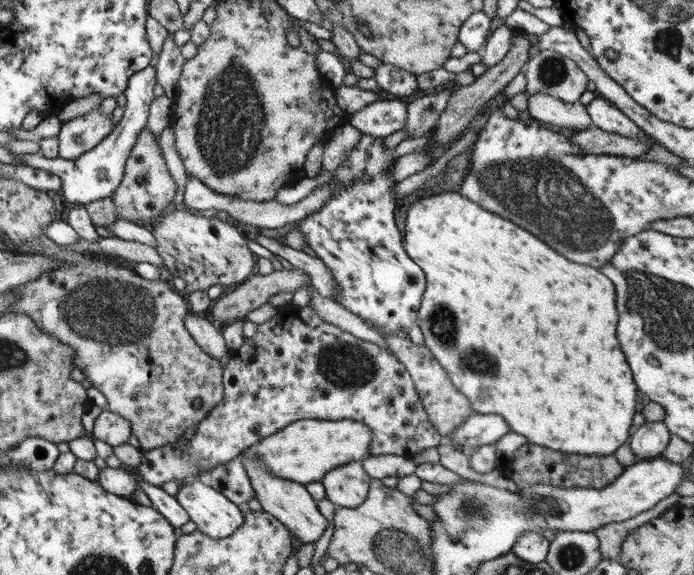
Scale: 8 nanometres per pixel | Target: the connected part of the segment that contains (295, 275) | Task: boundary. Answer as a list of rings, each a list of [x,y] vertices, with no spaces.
[[[283,269],[268,275],[250,276],[239,287],[219,298],[210,308],[208,317],[216,324],[243,319],[249,312],[266,305],[268,300],[282,292],[294,293],[298,288],[311,288],[310,275],[300,269]]]

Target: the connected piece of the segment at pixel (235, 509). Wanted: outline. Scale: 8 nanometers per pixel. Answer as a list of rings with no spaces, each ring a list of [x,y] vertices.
[[[198,479],[182,485],[175,499],[205,538],[227,538],[243,525],[243,508]]]

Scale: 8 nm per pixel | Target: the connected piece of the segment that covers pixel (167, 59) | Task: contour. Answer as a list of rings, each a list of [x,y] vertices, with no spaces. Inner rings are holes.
[[[168,32],[167,39],[162,45],[162,52],[158,58],[156,67],[157,84],[162,85],[165,95],[175,102],[178,94],[177,82],[180,78],[183,64],[185,62],[182,56],[181,46],[176,45],[174,41],[174,33]]]

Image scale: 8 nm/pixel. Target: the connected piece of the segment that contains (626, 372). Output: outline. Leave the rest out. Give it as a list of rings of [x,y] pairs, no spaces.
[[[435,191],[429,197],[412,203],[406,212],[403,245],[406,254],[426,272],[426,292],[420,306],[420,330],[424,335],[425,345],[431,350],[448,373],[454,387],[464,394],[472,406],[473,412],[480,414],[502,415],[512,431],[527,438],[527,443],[545,446],[563,453],[581,455],[614,455],[614,452],[628,440],[632,418],[636,412],[636,392],[638,392],[628,362],[620,350],[616,340],[616,292],[614,284],[596,268],[574,264],[564,256],[556,254],[544,242],[540,242],[530,232],[514,226],[506,218],[484,210],[475,202],[469,201],[460,193],[451,191]]]

